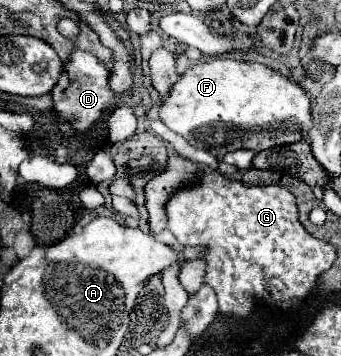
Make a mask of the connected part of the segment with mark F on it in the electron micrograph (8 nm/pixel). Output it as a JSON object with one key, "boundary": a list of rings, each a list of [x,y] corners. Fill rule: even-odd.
{"boundary":[[[231,57],[213,59],[187,69],[173,85],[169,97],[161,101],[159,117],[193,147],[207,149],[215,157],[237,149],[259,153],[277,145],[297,143],[305,139],[313,123],[311,99],[299,83],[263,63]],[[217,121],[227,127],[205,127]]]}

